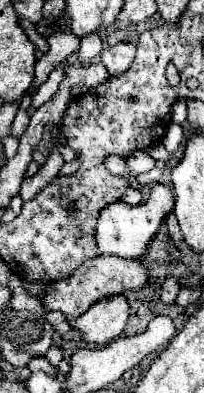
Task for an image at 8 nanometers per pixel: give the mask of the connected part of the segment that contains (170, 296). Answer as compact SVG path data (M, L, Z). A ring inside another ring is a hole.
M169 275L161 285L161 301L163 303L175 303L177 293L179 293L179 279Z

